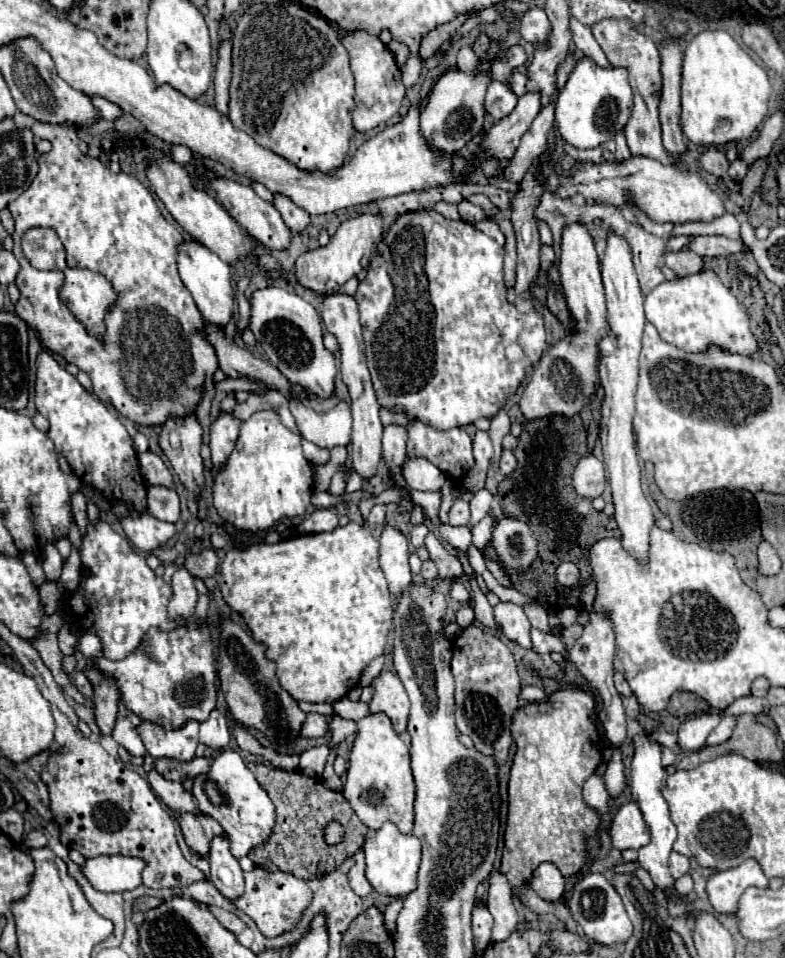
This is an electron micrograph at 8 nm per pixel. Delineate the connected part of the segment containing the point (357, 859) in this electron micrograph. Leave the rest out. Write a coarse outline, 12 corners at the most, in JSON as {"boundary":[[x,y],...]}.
{"boundary":[[364,852],[354,854],[348,870],[352,890],[362,898],[372,890],[364,876]]}

